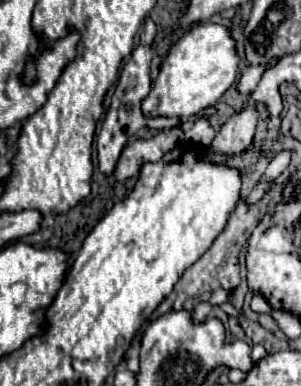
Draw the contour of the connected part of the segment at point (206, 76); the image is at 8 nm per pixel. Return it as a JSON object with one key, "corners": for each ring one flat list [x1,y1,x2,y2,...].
{"corners":[[199,24,199,26,191,28,169,48,167,56,163,58,163,62,159,66,159,74,157,74,155,82,151,84,151,92,141,102,143,116,145,118,155,118,155,116,189,118,189,116,195,116,199,110,213,106,221,98,221,94,229,86,235,84,237,74,239,74,237,64,239,64,239,56,235,54,235,42,233,42,233,38,225,26,221,26,221,24]]}

